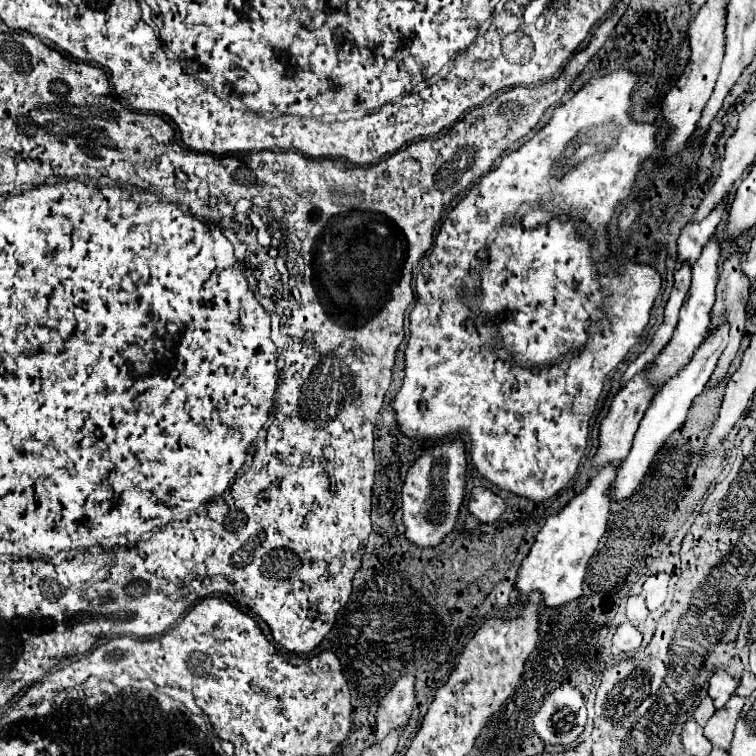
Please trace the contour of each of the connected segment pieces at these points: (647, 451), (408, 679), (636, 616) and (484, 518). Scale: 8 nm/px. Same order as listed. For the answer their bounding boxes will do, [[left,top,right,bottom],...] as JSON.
[[611,322,729,502],[377,674,417,740],[627,596,649,622],[469,488,505,522]]

